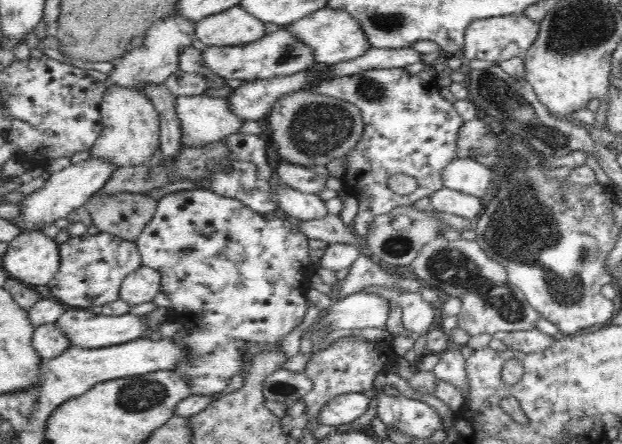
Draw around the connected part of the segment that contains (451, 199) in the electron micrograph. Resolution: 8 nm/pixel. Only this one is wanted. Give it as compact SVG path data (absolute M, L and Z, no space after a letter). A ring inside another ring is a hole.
M448 187L435 191L429 198L429 208L469 220L479 217L485 206L485 203L480 201L481 198Z

